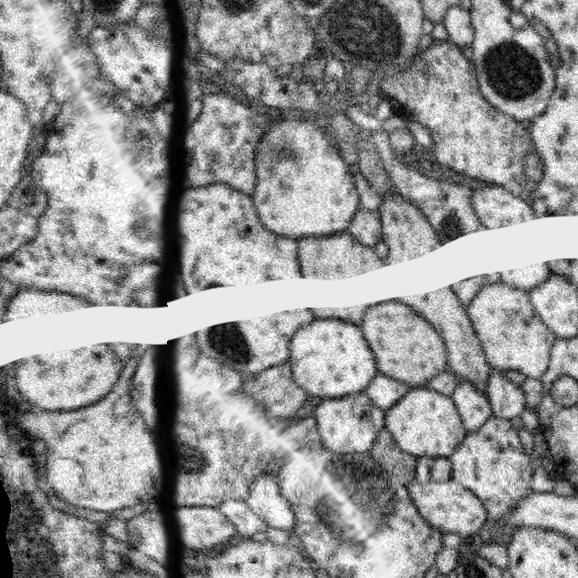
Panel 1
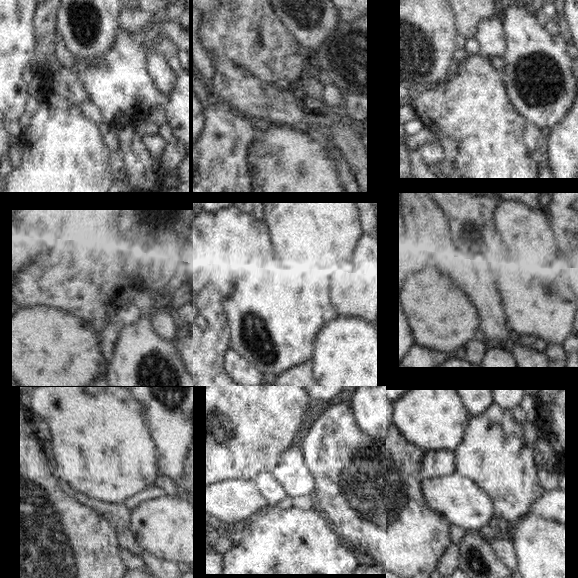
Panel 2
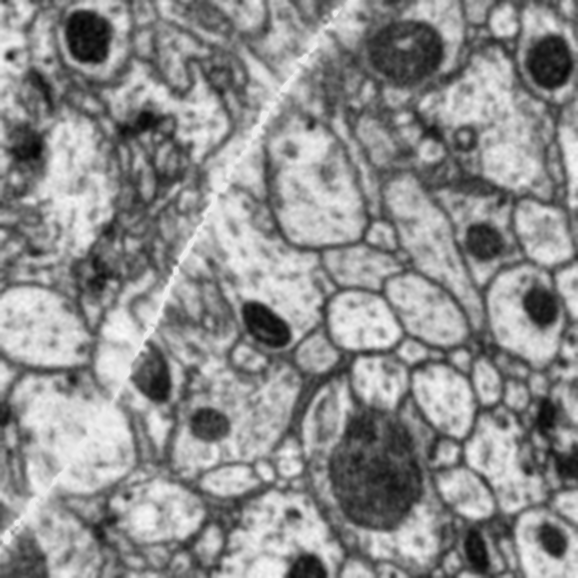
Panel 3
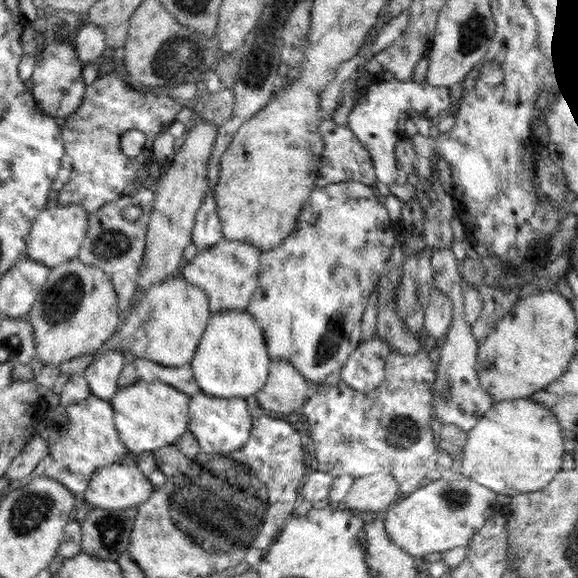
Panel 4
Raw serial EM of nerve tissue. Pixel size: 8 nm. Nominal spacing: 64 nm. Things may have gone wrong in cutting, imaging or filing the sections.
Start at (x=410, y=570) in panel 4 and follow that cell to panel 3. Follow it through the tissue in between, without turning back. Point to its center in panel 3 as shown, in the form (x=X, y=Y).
(x=209, y=545)

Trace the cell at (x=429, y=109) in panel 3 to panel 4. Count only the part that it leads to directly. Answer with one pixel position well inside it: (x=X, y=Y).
(x=89, y=138)

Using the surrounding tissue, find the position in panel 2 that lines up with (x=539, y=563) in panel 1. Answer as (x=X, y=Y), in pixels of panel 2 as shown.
(x=547, y=560)

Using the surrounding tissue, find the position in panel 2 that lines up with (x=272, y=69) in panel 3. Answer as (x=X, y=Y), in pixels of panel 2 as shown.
(x=233, y=58)

